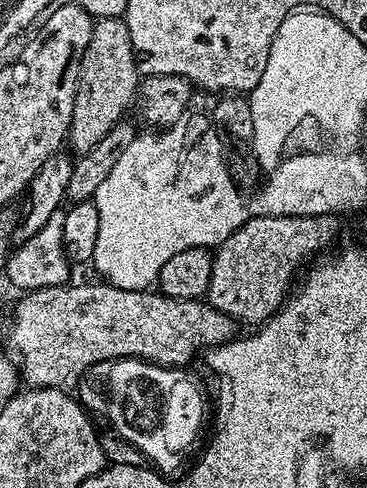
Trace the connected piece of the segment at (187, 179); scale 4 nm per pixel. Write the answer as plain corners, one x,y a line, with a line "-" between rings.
188,113
181,116
171,127
162,128
155,134
159,135
136,134
132,143
124,146
123,151
117,157
117,165
113,165
109,177
105,177
105,181
101,181
93,200
97,205
99,224
97,225
97,249
93,249
91,263
93,267
99,270
98,278
100,280
110,283
112,287
120,287
130,291
150,288
158,280
161,265
165,265
165,261
169,261
169,257
173,257
173,253
181,253
181,249
193,249
194,247
214,249
235,232
233,225
221,223
221,189
215,187
215,147
221,142
221,139
217,134
216,124
214,122
210,123
203,115

